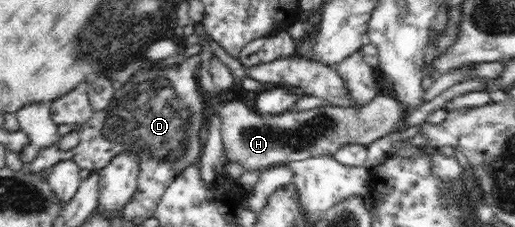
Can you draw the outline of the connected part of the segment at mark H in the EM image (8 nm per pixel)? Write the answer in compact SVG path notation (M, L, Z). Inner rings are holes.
M223 93L217 95L217 97L220 105L218 113L221 118L220 132L223 142L223 153L226 161L239 163L244 171L261 172L263 169L269 169L269 167L275 167L275 165L290 165L293 161L305 161L309 157L327 155L327 153L334 154L343 145L351 143L358 143L368 148L377 139L389 135L396 127L400 117L405 114L400 103L390 93L382 93L379 96L375 96L373 101L369 101L367 105L360 107L343 107L327 104L326 106L315 107L309 110L285 112L275 114L274 116L269 113L260 115L239 100L223 101L222 95Z

